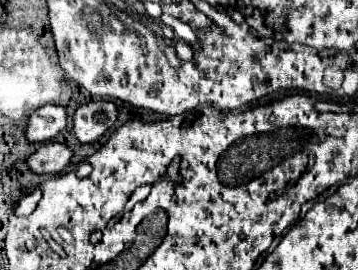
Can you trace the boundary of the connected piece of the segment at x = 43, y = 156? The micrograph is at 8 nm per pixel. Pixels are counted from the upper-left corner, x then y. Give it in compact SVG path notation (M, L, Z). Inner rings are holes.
M54 143L50 149L48 147L40 147L36 149L30 159L28 159L28 165L32 171L40 171L40 169L50 169L52 175L60 173L72 159L72 151L66 147L66 145L60 145L60 143Z

